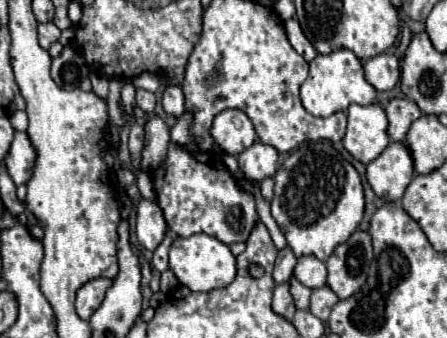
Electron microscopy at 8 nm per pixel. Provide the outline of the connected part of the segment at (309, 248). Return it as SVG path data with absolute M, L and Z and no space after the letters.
M304 142L286 158L286 162L276 172L274 198L270 206L272 216L284 232L294 256L316 256L324 262L336 246L350 238L350 234L358 228L364 216L364 190L360 174L348 160L344 160L344 156L330 142Z

